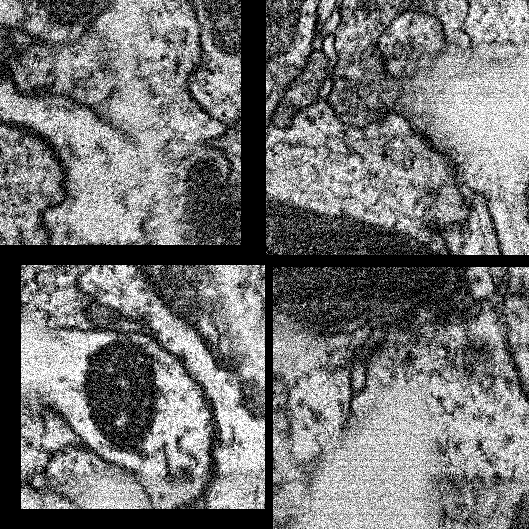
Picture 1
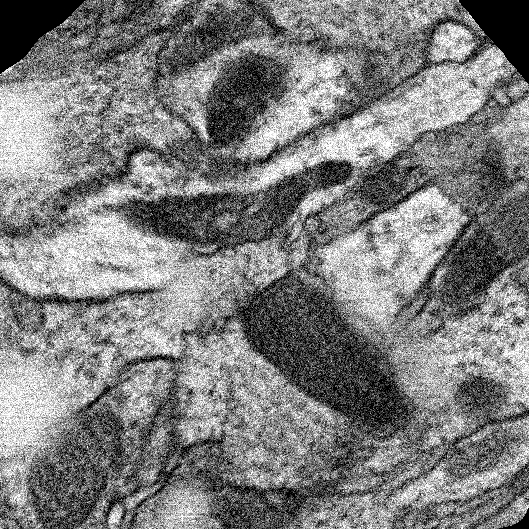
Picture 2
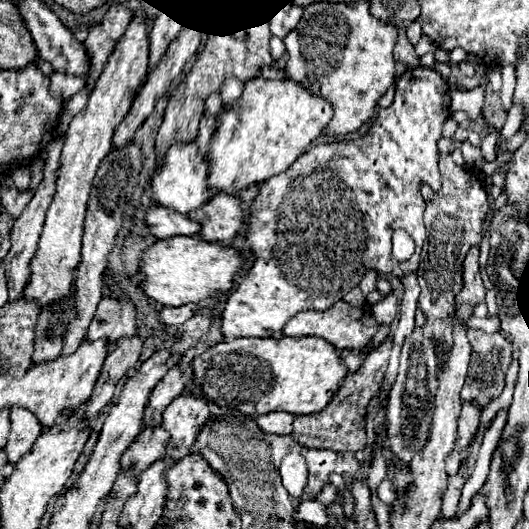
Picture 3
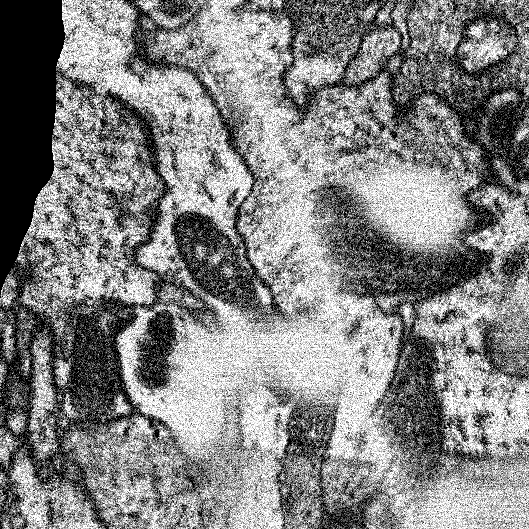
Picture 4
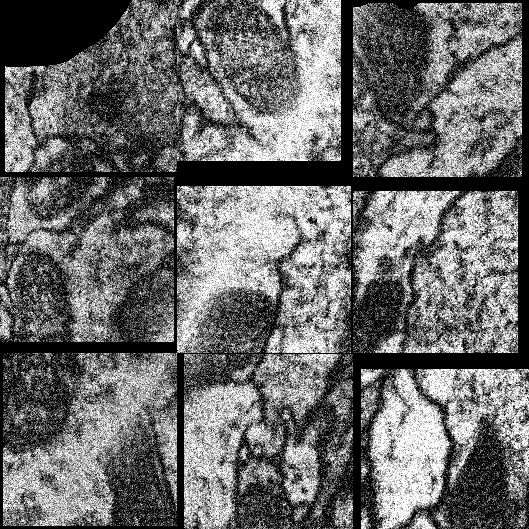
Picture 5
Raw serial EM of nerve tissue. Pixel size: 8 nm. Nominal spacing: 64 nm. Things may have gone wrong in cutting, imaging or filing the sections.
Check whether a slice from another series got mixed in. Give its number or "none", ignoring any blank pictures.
3

